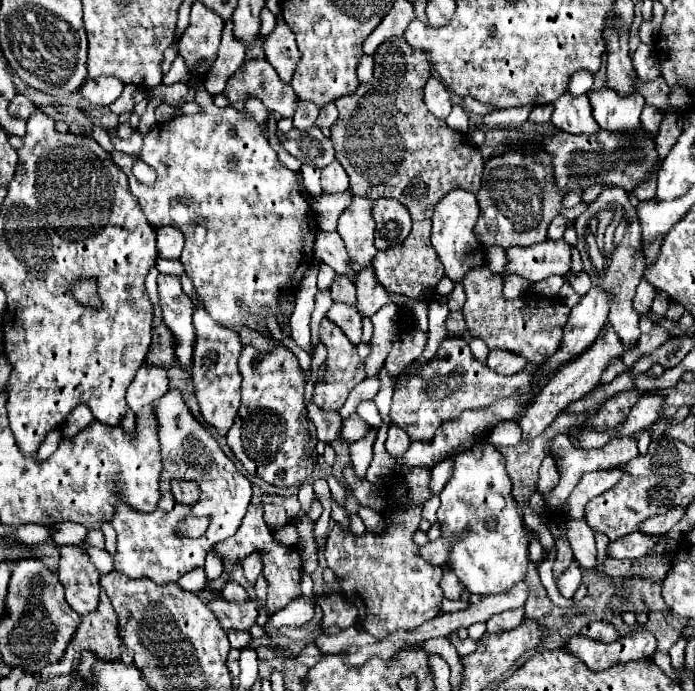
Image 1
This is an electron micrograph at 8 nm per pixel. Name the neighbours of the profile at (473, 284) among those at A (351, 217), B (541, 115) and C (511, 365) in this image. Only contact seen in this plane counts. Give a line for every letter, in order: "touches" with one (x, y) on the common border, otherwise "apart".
A: apart
B: apart
C: touches (513, 352)

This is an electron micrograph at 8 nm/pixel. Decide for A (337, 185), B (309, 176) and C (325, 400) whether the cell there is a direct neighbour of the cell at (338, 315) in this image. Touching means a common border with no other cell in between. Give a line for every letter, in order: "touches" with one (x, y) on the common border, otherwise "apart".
A: apart
B: apart
C: touches (341, 329)

